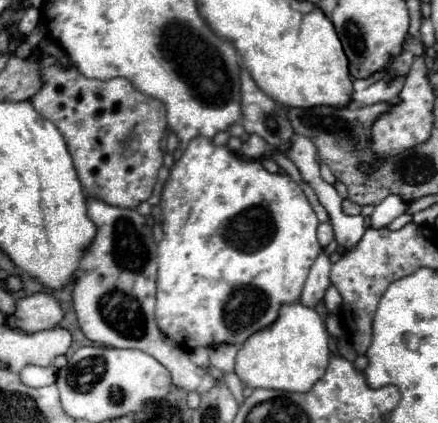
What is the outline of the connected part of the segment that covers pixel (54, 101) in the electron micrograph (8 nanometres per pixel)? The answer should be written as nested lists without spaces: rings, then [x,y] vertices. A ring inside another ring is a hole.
[[[35,50],[27,60],[39,64],[43,80],[31,104],[63,134],[85,194],[117,208],[135,208],[147,200],[163,166],[161,140],[167,132],[163,102],[141,94],[127,78],[85,78],[73,64],[63,66],[55,56],[41,50]],[[149,136],[151,144],[139,142]]]

